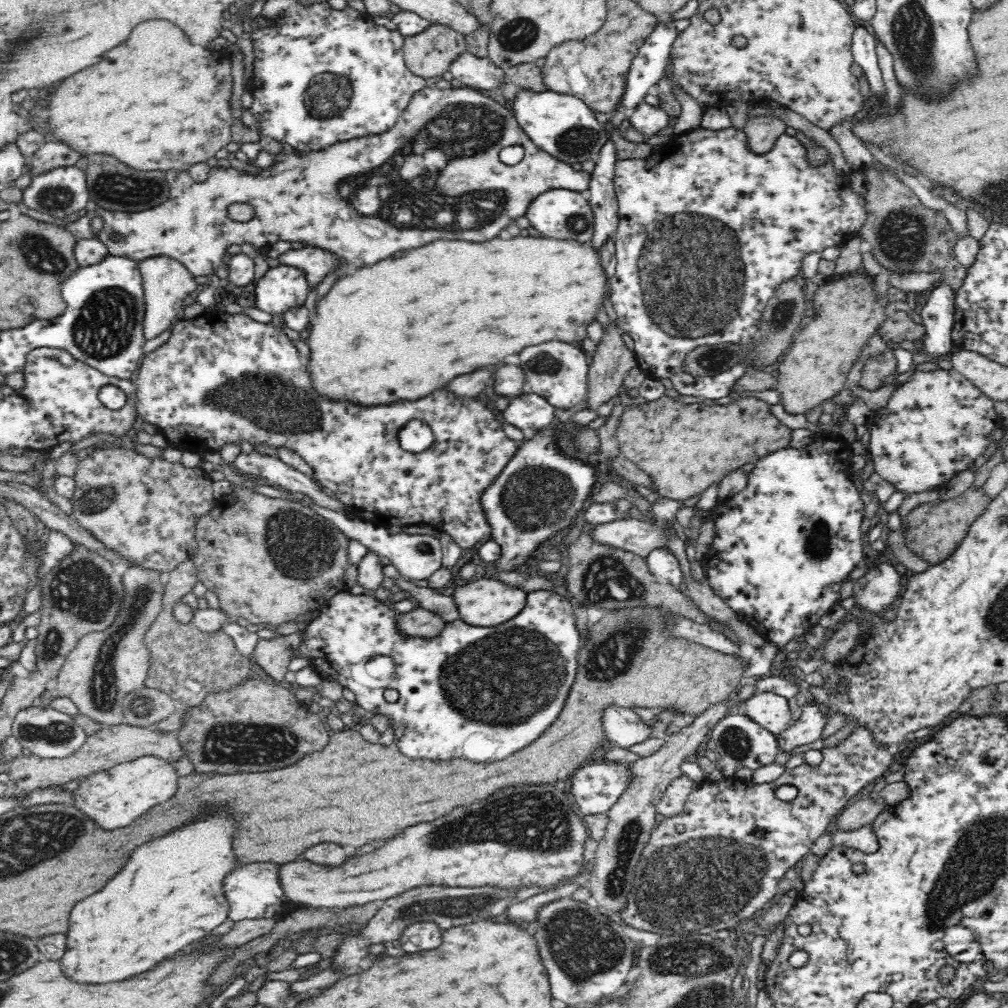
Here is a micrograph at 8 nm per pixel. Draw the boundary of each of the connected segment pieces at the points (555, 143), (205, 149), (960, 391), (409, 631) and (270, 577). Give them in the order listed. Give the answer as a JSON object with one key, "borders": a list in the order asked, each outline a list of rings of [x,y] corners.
{"borders":[[[[523,88],[514,99],[516,122],[538,148],[575,167],[584,160],[596,162],[602,146],[608,142],[608,133],[582,100],[554,91],[532,92]]],[[[150,20],[150,22],[142,22],[138,24],[138,28],[134,28],[134,32],[128,36],[128,42],[122,42],[118,48],[112,48],[110,52],[106,52],[102,56],[102,60],[90,68],[84,68],[82,72],[78,72],[76,76],[66,78],[54,92],[50,98],[44,102],[44,108],[48,109],[48,126],[44,129],[48,133],[44,134],[46,141],[62,141],[74,151],[78,151],[80,156],[88,156],[98,152],[98,154],[110,154],[116,156],[118,160],[122,160],[124,164],[142,171],[187,171],[192,165],[206,162],[208,158],[212,158],[222,150],[231,141],[232,117],[230,96],[232,96],[232,64],[230,64],[229,52],[224,50],[204,50],[198,48],[196,44],[192,44],[188,40],[188,36],[184,32],[180,32],[180,28],[176,24],[170,24],[166,20]]],[[[936,369],[934,372],[914,372],[910,379],[903,385],[899,385],[897,389],[892,393],[892,396],[888,399],[886,406],[881,408],[875,414],[875,421],[870,426],[870,439],[869,439],[869,452],[868,454],[874,461],[874,471],[882,477],[885,481],[888,481],[896,488],[896,491],[902,491],[903,493],[913,494],[921,493],[924,491],[933,491],[938,489],[945,482],[952,480],[954,476],[958,476],[960,472],[969,470],[983,456],[987,450],[988,445],[993,442],[989,434],[996,427],[1002,427],[1002,417],[996,413],[994,407],[994,401],[988,398],[979,388],[974,386],[973,382],[970,382],[965,376],[962,376],[954,369],[944,370]]],[[[415,607],[409,613],[396,613],[395,621],[402,634],[427,639],[440,634],[446,624],[441,616],[420,607]]],[[[230,465],[224,466],[221,469],[226,475],[226,480],[235,485],[234,491],[231,494],[223,495],[206,515],[203,515],[196,524],[195,539],[197,540],[197,552],[190,559],[197,568],[197,580],[204,583],[206,589],[210,589],[216,593],[219,602],[219,608],[232,617],[234,620],[243,624],[273,624],[275,628],[283,622],[290,622],[296,616],[308,612],[318,610],[322,605],[328,604],[328,600],[334,597],[338,592],[347,588],[344,580],[344,572],[348,568],[347,552],[349,548],[349,538],[346,537],[332,522],[326,518],[319,516],[312,508],[303,501],[290,501],[282,498],[271,498],[253,492],[252,489],[245,488],[243,481],[246,476],[240,475]]]]}

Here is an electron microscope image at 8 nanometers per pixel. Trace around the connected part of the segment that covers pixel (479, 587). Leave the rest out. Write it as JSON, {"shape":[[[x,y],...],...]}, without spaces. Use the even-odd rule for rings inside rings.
{"shape":[[[487,575],[476,580],[476,582],[469,582],[465,586],[458,586],[451,598],[458,609],[460,619],[466,624],[486,628],[498,626],[498,624],[513,619],[526,605],[526,596],[528,596],[528,593],[522,591],[522,589],[497,582],[491,575]]]}

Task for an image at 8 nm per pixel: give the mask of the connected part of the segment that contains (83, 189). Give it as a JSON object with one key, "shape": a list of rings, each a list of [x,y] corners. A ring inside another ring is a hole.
{"shape":[[[68,165],[34,175],[31,179],[31,184],[23,190],[21,202],[24,206],[63,220],[74,218],[84,212],[86,203],[89,201],[85,171],[74,165]]]}

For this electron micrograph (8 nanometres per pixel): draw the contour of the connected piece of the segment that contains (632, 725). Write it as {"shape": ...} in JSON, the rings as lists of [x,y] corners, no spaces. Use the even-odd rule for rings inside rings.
{"shape":[[[606,706],[602,710],[602,725],[607,733],[607,742],[627,748],[652,737],[653,729],[631,708]]]}

